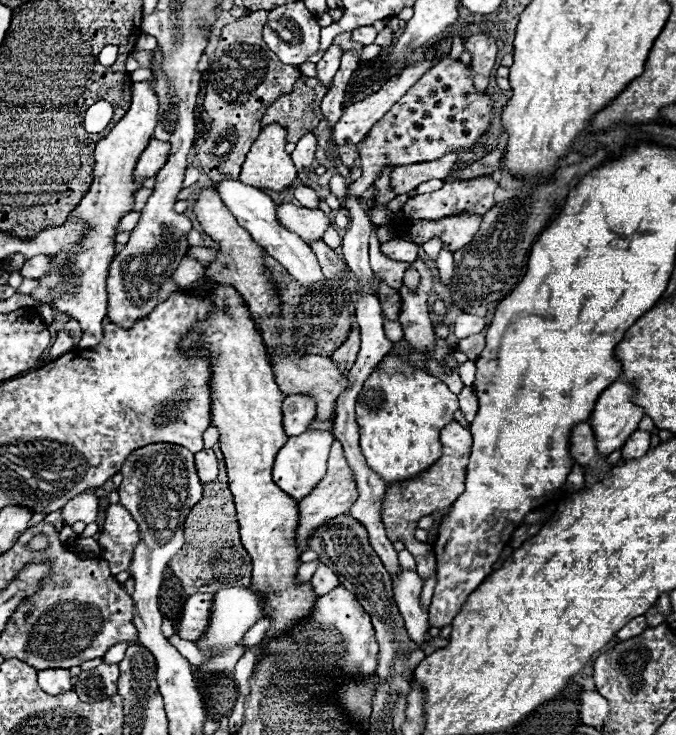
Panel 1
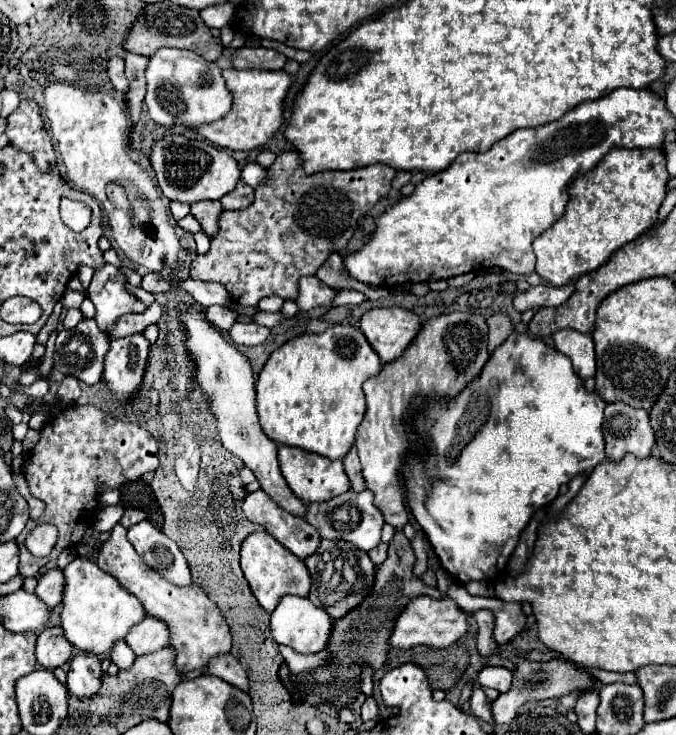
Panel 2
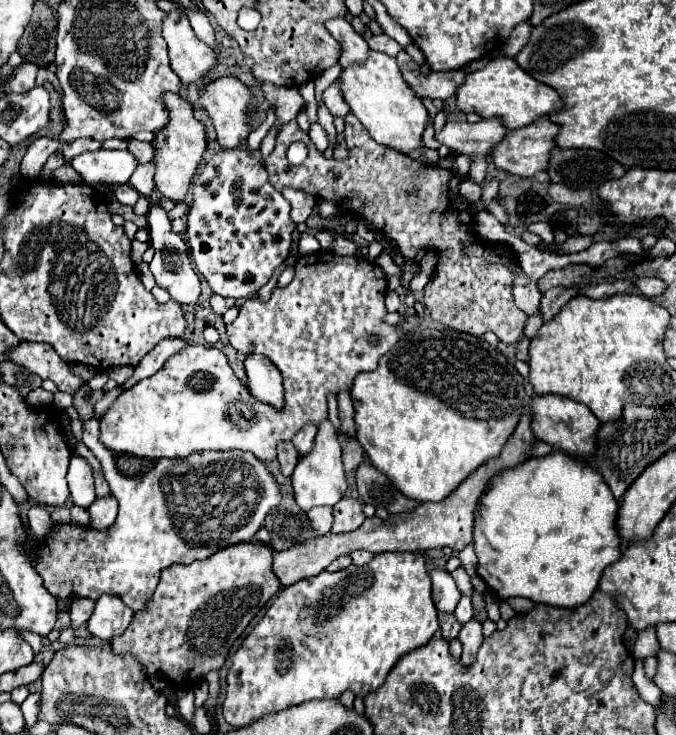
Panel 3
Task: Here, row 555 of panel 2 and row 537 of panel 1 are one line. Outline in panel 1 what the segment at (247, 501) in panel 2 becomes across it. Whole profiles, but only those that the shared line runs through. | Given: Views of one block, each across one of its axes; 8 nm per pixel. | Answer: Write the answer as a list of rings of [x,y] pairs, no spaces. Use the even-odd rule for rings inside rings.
[[[336,440],[332,444],[332,450],[330,450],[330,458],[328,458],[328,472],[326,476],[318,482],[318,486],[298,502],[298,530],[296,530],[296,544],[298,544],[298,550],[304,552],[308,548],[308,540],[312,538],[312,534],[322,526],[326,524],[330,518],[334,516],[340,516],[344,512],[350,510],[350,506],[354,504],[358,496],[358,490],[356,490],[356,482],[354,482],[354,474],[352,470],[348,468],[346,460],[344,460],[344,452],[342,452],[342,446],[340,442]]]

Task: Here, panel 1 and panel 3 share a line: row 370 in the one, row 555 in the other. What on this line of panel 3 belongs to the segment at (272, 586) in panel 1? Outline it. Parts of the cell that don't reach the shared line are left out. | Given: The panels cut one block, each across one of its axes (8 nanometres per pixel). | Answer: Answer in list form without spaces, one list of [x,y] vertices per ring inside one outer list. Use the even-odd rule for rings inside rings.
[[[250,540],[224,548],[202,562],[198,560],[188,566],[172,564],[162,572],[148,610],[136,614],[126,632],[112,640],[112,650],[118,654],[134,654],[146,668],[148,676],[162,676],[176,686],[196,688],[206,672],[224,666],[224,660],[236,638],[246,630],[250,620],[264,608],[264,604],[280,590],[280,582],[272,572],[272,554],[274,550],[268,544]]]

